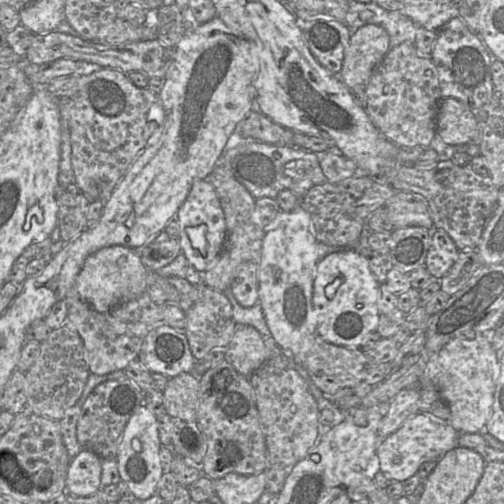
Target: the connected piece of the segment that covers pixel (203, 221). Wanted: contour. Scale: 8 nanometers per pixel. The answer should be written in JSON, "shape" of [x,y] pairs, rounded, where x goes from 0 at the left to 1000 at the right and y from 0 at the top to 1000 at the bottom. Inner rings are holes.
{"shape":[[[413,355],[385,359],[375,385],[353,415],[347,435],[357,450],[355,478],[361,504],[397,540],[407,540],[421,530],[437,506],[448,470],[448,435],[437,395],[425,369]]]}

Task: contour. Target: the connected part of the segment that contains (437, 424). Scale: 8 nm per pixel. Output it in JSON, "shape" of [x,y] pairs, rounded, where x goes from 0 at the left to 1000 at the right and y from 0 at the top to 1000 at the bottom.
{"shape":[[[829,817],[812,825],[784,857],[766,865],[748,887],[754,933],[768,948],[802,954],[849,915],[871,915],[909,885],[911,859],[889,839]]]}

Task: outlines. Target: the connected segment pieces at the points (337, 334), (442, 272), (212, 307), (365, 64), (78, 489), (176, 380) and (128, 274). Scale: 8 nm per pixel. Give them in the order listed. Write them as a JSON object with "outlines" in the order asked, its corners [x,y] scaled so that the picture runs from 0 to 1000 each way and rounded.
{"outlines":[[[[679,494],[633,516],[621,589],[629,661],[665,685],[714,690],[750,647],[752,573],[754,562],[708,494]]],[[[861,454],[843,530],[863,554],[883,548],[911,506],[899,474],[879,454]]],[[[407,563],[389,567],[395,571],[393,593],[383,611],[371,619],[365,661],[383,706],[395,714],[427,688],[450,688],[466,663],[470,641],[464,633],[460,605],[444,579]]],[[[726,48],[698,63],[683,103],[675,157],[700,187],[700,179],[722,179],[744,137],[774,97],[774,77],[766,60],[744,48]]],[[[169,889],[141,909],[131,942],[131,976],[159,986],[192,976],[200,960],[202,913],[190,899]]],[[[379,740],[335,750],[323,790],[329,817],[343,829],[391,835],[395,752]]],[[[240,486],[206,490],[175,508],[157,540],[149,571],[163,595],[194,619],[216,619],[238,601],[286,581],[300,544],[282,520],[276,498]]]]}

